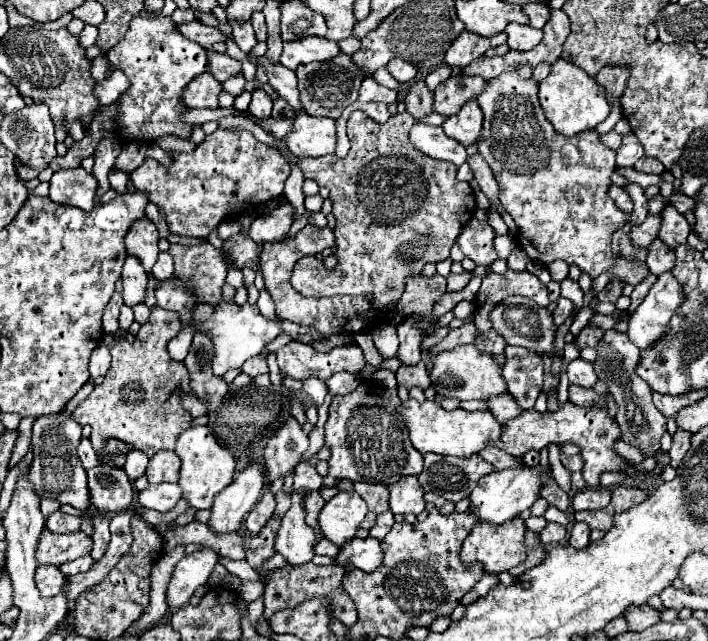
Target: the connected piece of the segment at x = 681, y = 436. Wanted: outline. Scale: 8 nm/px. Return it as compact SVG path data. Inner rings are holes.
M678 429L678 431L672 435L670 457L672 457L672 467L674 467L674 469L680 465L682 457L684 457L686 451L690 449L690 439L692 439L692 433L684 433L682 429Z

